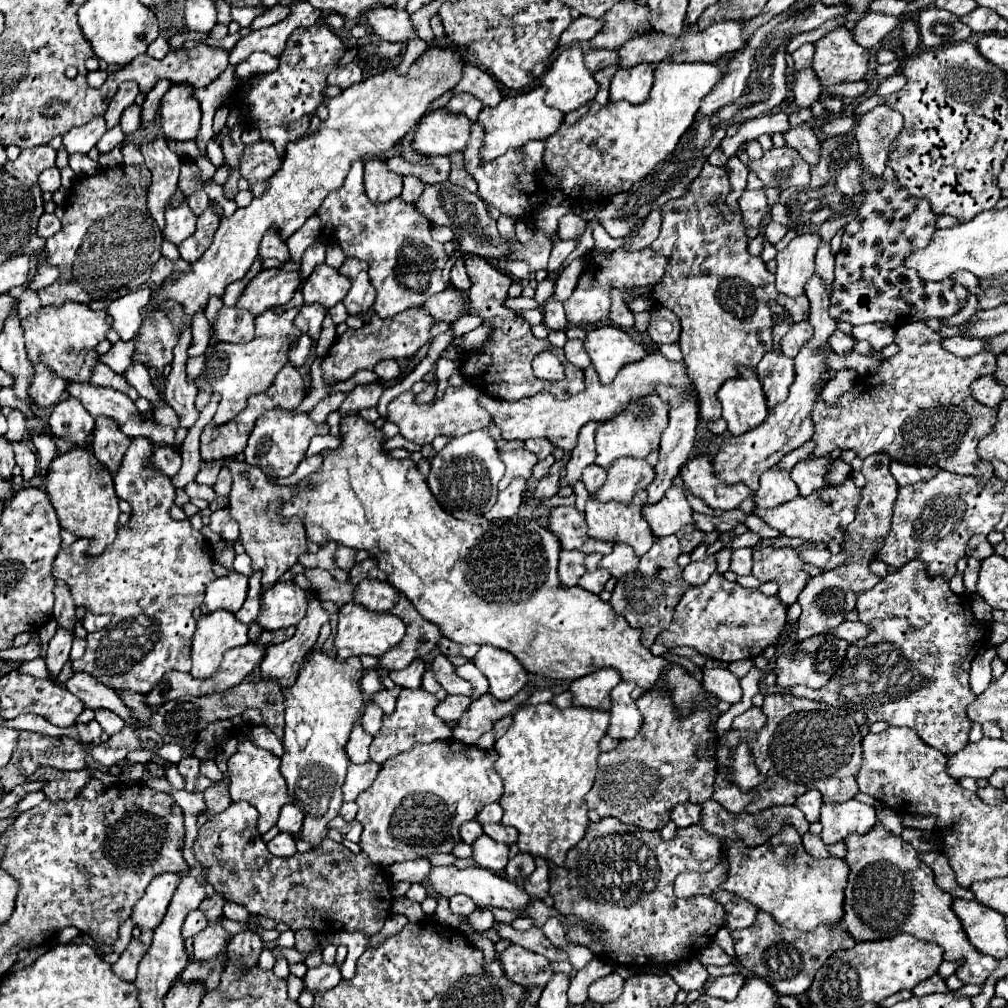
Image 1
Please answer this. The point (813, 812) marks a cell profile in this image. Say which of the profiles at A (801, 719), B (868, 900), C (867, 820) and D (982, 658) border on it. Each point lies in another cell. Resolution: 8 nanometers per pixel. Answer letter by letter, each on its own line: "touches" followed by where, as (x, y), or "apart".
A: touches (810, 790)
B: apart
C: touches (820, 812)
D: apart

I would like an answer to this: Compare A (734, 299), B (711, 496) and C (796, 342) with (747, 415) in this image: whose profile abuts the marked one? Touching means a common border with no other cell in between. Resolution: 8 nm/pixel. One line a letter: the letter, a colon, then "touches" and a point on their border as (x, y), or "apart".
A: touches (727, 380)
B: apart
C: apart

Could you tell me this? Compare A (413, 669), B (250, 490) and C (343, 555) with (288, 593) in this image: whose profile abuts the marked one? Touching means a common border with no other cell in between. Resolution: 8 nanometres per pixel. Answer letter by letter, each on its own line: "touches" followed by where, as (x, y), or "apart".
A: apart
B: touches (270, 587)
C: apart

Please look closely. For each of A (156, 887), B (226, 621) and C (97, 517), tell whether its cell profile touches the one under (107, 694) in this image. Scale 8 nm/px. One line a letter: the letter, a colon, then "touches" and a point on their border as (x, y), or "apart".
A: apart
B: apart
C: apart

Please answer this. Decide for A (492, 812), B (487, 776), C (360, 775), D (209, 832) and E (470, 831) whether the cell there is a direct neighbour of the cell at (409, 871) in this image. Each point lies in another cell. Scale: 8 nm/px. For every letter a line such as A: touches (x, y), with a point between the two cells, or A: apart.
A: apart
B: touches (406, 860)
C: apart
D: touches (388, 875)
E: apart

